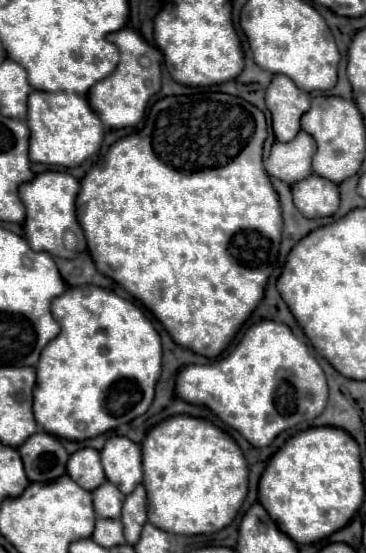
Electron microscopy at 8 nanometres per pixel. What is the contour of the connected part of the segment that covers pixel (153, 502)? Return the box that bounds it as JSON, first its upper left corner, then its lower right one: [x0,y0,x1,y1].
[141,414,247,536]

